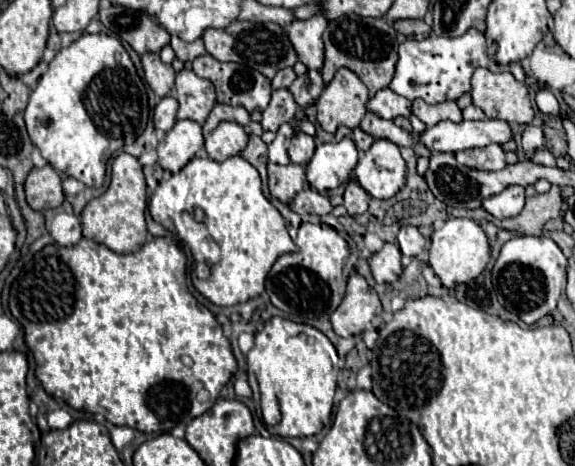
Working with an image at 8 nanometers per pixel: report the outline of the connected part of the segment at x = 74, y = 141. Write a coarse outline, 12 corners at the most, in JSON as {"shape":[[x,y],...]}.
{"shape":[[123,44],[61,48],[25,110],[61,174],[101,188],[149,118]]}

